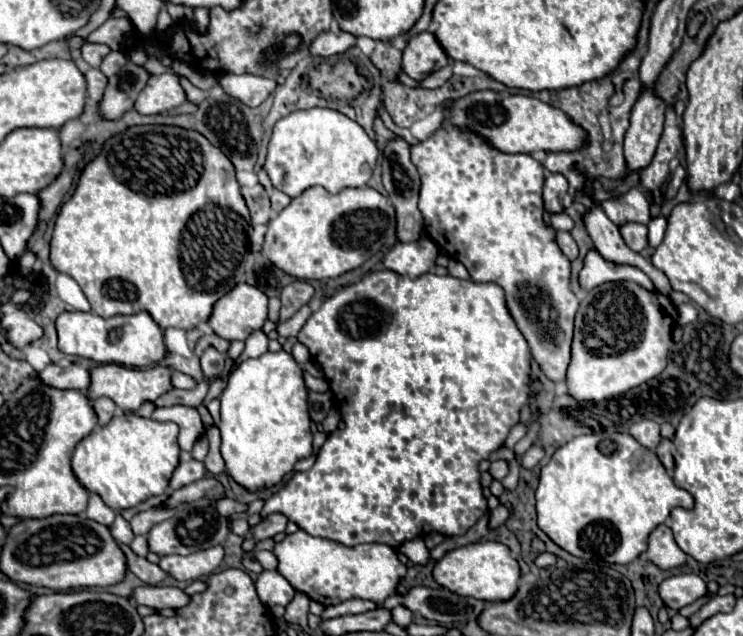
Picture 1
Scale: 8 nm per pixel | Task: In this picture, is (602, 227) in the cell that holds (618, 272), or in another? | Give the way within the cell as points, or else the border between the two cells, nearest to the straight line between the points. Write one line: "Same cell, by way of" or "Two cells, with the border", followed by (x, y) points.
Two cells, with the border (595, 250), (598, 250), (598, 253), (606, 261), (612, 262), (614, 265), (631, 265), (641, 269), (650, 277), (657, 290)

